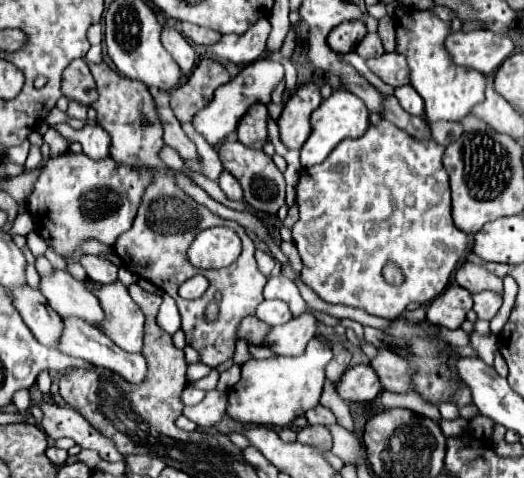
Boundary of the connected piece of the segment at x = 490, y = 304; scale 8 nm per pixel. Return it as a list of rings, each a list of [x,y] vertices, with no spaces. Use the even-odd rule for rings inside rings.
[[[491,291],[473,295],[473,311],[477,313],[477,319],[491,321],[497,315],[501,303],[503,303],[501,297],[497,293],[491,293]]]

